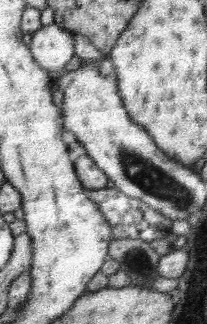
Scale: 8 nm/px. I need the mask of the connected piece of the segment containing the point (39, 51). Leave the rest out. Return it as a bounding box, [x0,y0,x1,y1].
[30,23,76,73]

